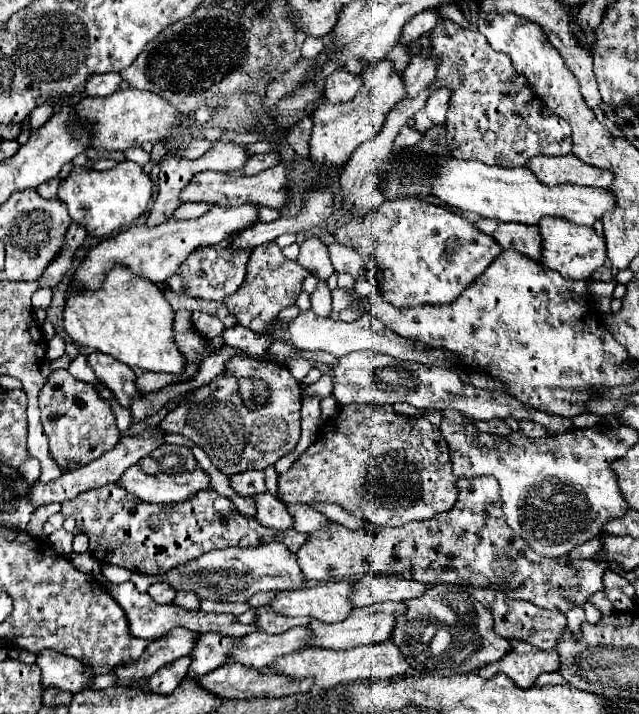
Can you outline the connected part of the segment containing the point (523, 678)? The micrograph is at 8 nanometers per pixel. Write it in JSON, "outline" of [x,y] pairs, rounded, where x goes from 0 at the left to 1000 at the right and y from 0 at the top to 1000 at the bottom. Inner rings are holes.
{"outline":[[[800,896],[800,910],[781,927],[762,930],[746,938],[750,947],[768,950],[778,941],[790,941],[812,964],[831,964],[850,941],[872,941],[878,922],[872,910],[844,910],[818,896]]]}

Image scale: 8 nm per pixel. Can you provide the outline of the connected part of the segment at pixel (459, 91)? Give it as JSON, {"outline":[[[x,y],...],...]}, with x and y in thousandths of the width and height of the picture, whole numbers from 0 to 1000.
{"outline":[[[687,28],[681,42],[662,48],[653,59],[643,62],[646,76],[665,78],[687,78],[690,92],[684,98],[684,115],[674,120],[674,129],[700,120],[709,126],[706,148],[700,157],[700,207],[709,221],[718,224],[750,224],[756,230],[778,230],[778,232],[825,232],[825,227],[844,216],[853,218],[881,218],[894,213],[894,176],[884,168],[875,168],[862,157],[862,151],[850,151],[850,140],[837,137],[831,123],[825,123],[825,112],[806,101],[797,78],[787,73],[775,73],[750,42],[728,42],[706,28]]]}

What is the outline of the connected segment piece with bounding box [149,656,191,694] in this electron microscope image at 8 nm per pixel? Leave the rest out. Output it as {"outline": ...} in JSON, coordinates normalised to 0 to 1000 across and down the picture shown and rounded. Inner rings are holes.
{"outline":[[[286,919],[255,936],[249,936],[236,950],[233,950],[233,964],[243,972],[268,972],[280,955],[293,947],[293,936],[299,930],[299,919]]]}

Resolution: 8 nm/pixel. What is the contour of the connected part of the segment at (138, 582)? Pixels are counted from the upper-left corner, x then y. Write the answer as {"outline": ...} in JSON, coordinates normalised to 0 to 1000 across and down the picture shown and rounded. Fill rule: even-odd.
{"outline":[[[437,759],[402,768],[330,770],[311,779],[311,784],[299,784],[296,790],[283,790],[280,796],[268,796],[268,801],[255,801],[249,807],[218,807],[218,801],[208,801],[205,807],[205,815],[218,829],[230,829],[230,824],[243,815],[261,815],[274,829],[305,829],[311,840],[340,843],[387,843],[399,829],[462,826],[471,824],[474,812],[477,810],[465,790],[465,779]]]}

